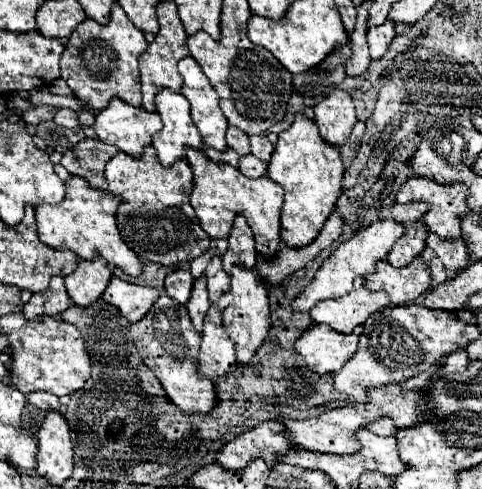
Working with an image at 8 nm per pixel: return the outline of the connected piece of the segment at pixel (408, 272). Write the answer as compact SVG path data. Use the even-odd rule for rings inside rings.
M414 257L414 261L402 269L394 269L388 261L380 261L376 271L366 277L366 287L372 291L386 291L392 305L406 305L428 293L434 283L428 263L422 257Z

